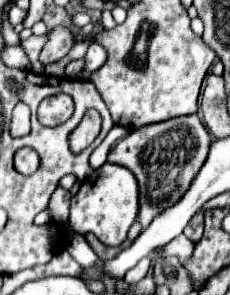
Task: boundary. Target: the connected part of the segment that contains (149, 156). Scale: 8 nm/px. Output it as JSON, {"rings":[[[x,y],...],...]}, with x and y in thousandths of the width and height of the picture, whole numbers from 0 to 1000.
{"rings":[[[800,390],[774,403],[730,403],[722,417],[661,417],[652,431],[609,431],[565,444],[557,464],[522,471],[470,525],[478,553],[513,553],[557,566],[600,607],[609,634],[609,715],[600,756],[617,776],[652,763],[652,742],[739,702],[739,688],[774,688],[791,675],[809,634],[843,614],[843,593],[878,573],[913,505],[913,458],[896,431],[870,417],[861,390]]]}

